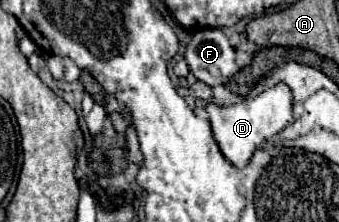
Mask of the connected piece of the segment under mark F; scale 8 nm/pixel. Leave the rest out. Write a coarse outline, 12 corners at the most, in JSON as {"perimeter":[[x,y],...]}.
{"perimeter":[[220,28],[194,32],[184,58],[196,80],[224,84],[238,72]]}

